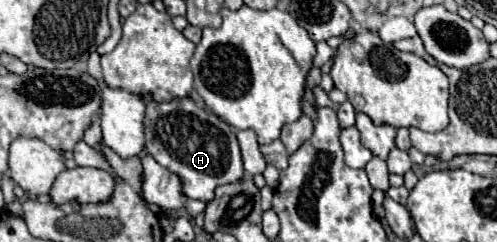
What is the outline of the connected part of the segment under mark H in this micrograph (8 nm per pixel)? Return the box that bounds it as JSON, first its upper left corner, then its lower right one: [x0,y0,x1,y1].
[145,96,243,202]

